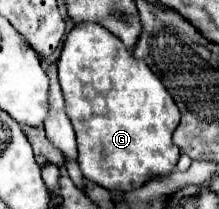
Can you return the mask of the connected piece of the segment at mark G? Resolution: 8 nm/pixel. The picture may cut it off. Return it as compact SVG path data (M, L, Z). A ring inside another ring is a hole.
M93 22L75 26L63 44L57 68L59 84L65 96L65 110L77 134L79 166L87 180L107 190L131 192L141 188L149 178L165 176L175 168L181 154L171 142L171 134L179 126L181 118L177 104L161 80L147 68L147 64L133 58L131 52L127 52L127 48L117 40L117 36Z

